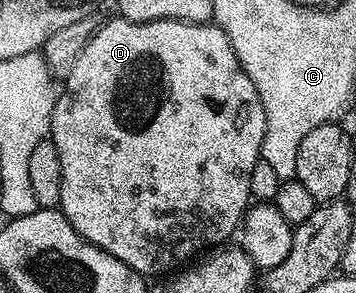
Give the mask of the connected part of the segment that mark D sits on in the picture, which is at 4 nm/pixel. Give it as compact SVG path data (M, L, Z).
M115 16L112 22L104 21L87 41L85 48L77 56L77 64L73 64L73 72L69 72L65 79L64 86L67 87L64 90L62 87L55 100L49 138L55 143L57 156L61 156L61 200L58 209L63 211L69 224L73 224L73 228L82 238L117 256L117 260L129 264L129 268L139 274L163 276L182 267L191 260L186 258L193 257L198 250L203 250L206 246L215 248L226 243L223 241L240 229L245 211L252 201L253 164L261 160L263 138L266 137L267 130L266 116L257 88L253 88L253 80L249 80L249 76L243 71L230 46L230 40L219 25L173 22L170 18L160 18L157 22L130 22L127 18Z

